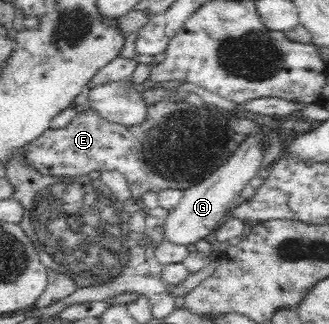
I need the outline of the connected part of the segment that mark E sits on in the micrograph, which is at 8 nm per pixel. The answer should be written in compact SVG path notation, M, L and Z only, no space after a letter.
M189 100L180 102L155 102L148 105L148 118L146 122L138 126L121 126L102 118L96 111L85 105L82 112L78 112L72 121L65 128L52 130L48 128L40 136L33 138L23 146L25 158L40 174L50 176L80 176L88 175L92 170L121 172L128 181L131 196L141 198L144 192L160 192L160 190L174 188L185 190L191 185L210 176L214 170L226 162L230 150L226 148L228 144L228 134L226 128L208 112L208 107L197 108Z

